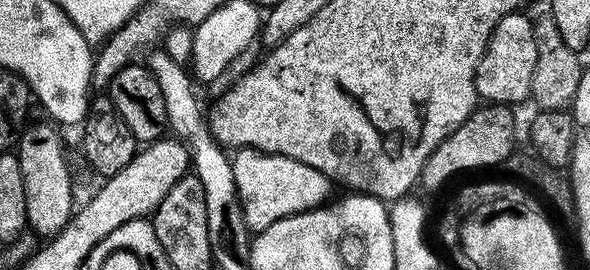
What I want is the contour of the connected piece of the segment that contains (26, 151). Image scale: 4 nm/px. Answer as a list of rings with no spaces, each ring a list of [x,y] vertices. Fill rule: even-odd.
[[[50,122],[29,123],[20,133],[16,153],[25,183],[26,214],[29,229],[39,237],[51,238],[69,223],[74,207],[72,202],[72,176],[64,156],[59,129]]]

